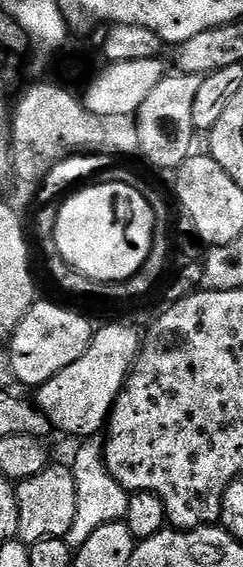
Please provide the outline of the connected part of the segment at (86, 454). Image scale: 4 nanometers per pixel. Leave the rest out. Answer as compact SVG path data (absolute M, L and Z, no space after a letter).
M104 434L89 435L76 445L78 446L77 452L71 460L75 477L75 522L63 536L67 545L74 549L81 547L83 541L87 541L87 537L91 537L91 533L95 533L95 529L101 528L102 525L122 522L127 513L130 497L130 492L126 491L123 485L119 485L119 481L107 469Z

